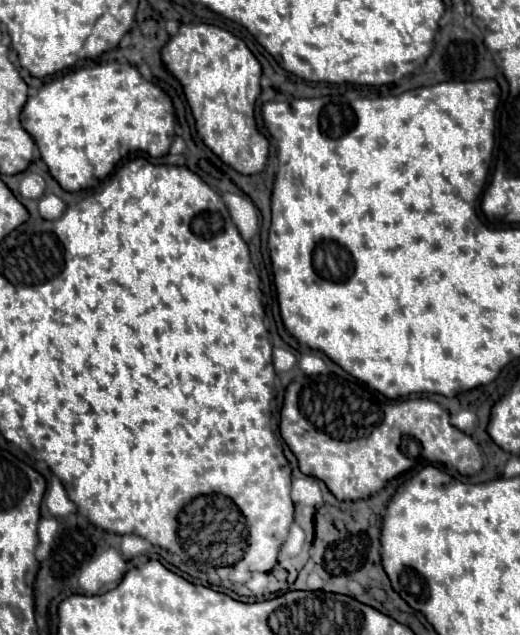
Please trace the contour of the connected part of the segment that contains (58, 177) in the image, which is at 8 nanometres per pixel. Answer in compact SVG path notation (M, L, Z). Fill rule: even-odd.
M95 63L43 85L37 95L27 99L21 111L21 125L35 139L51 177L65 191L95 187L121 159L127 157L127 153L141 151L151 157L161 157L169 153L175 137L175 113L169 97L157 85L145 81L129 63Z

